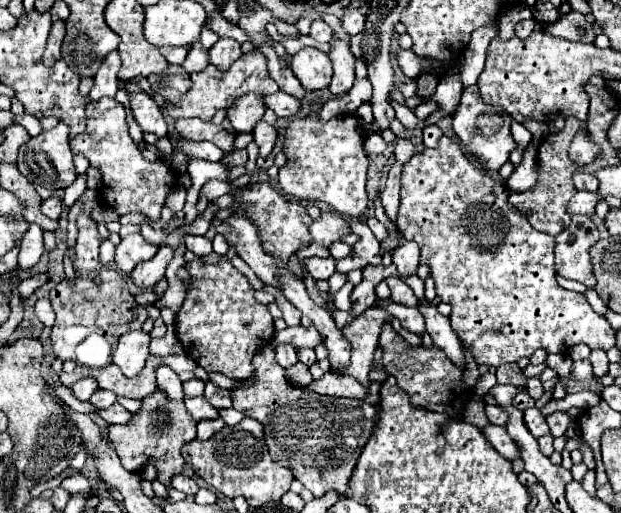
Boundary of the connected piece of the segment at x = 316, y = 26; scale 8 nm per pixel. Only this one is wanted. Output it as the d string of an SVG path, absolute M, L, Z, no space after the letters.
M315 20L315 22L311 24L309 36L315 38L317 42L329 42L329 40L331 40L331 34L333 34L333 30L331 30L323 20Z

